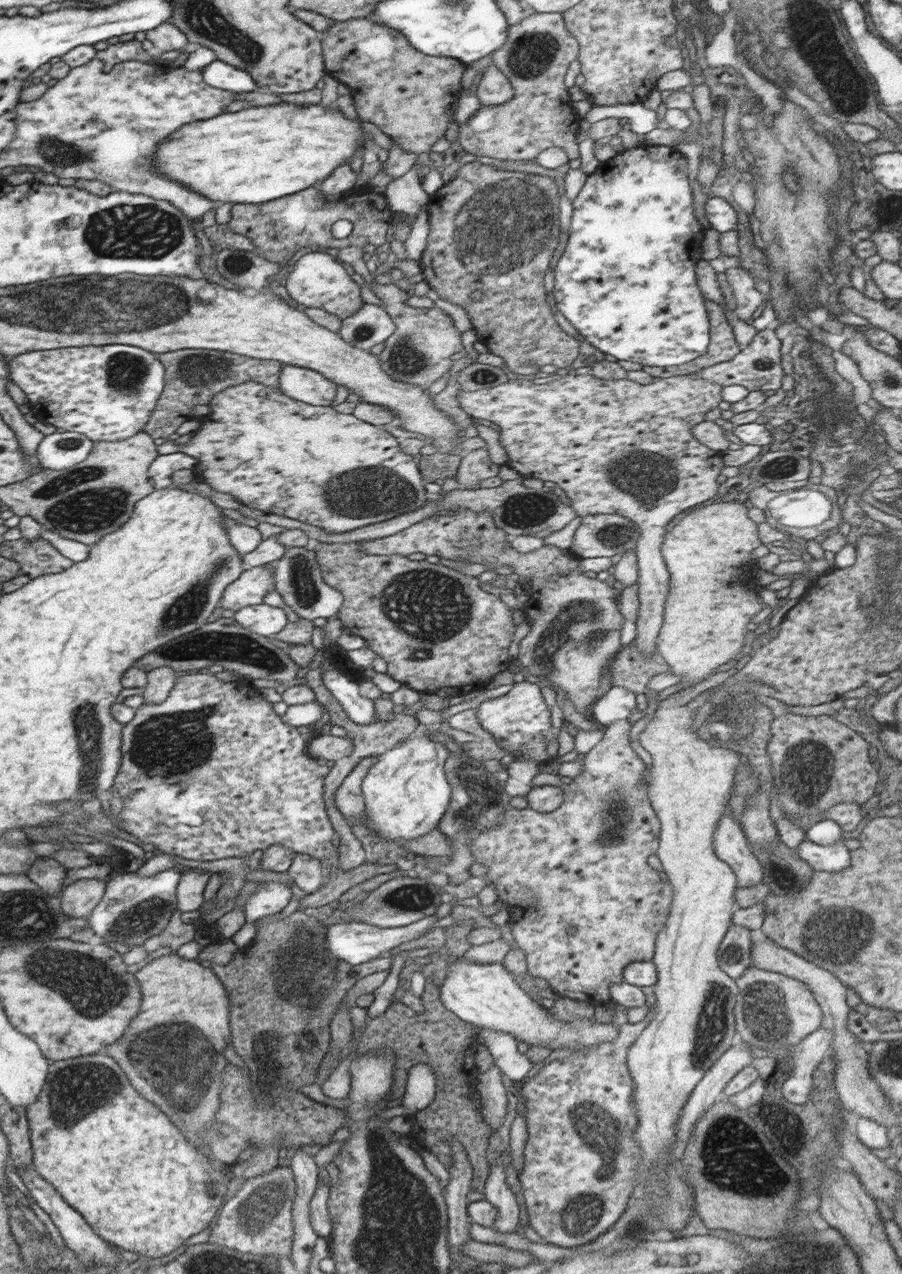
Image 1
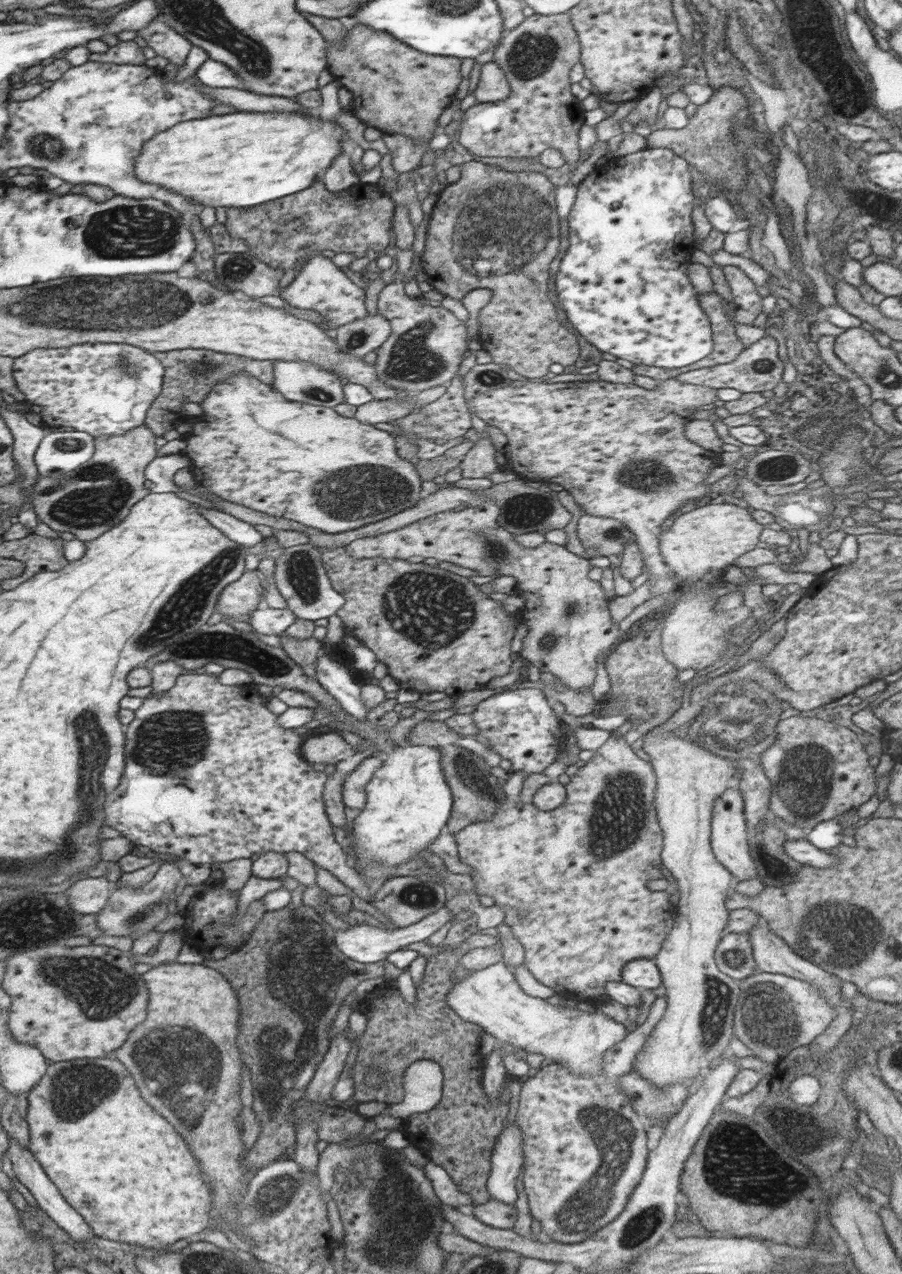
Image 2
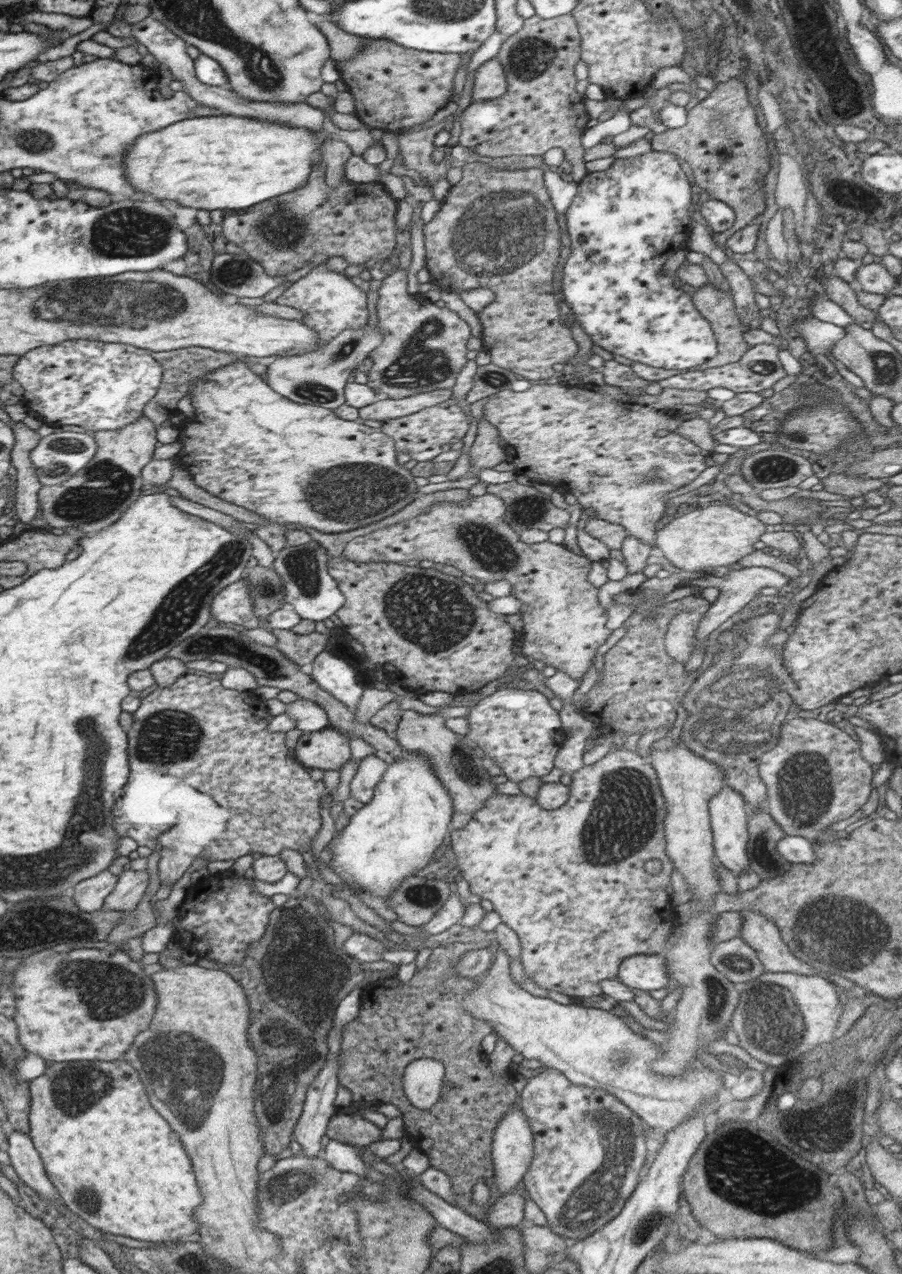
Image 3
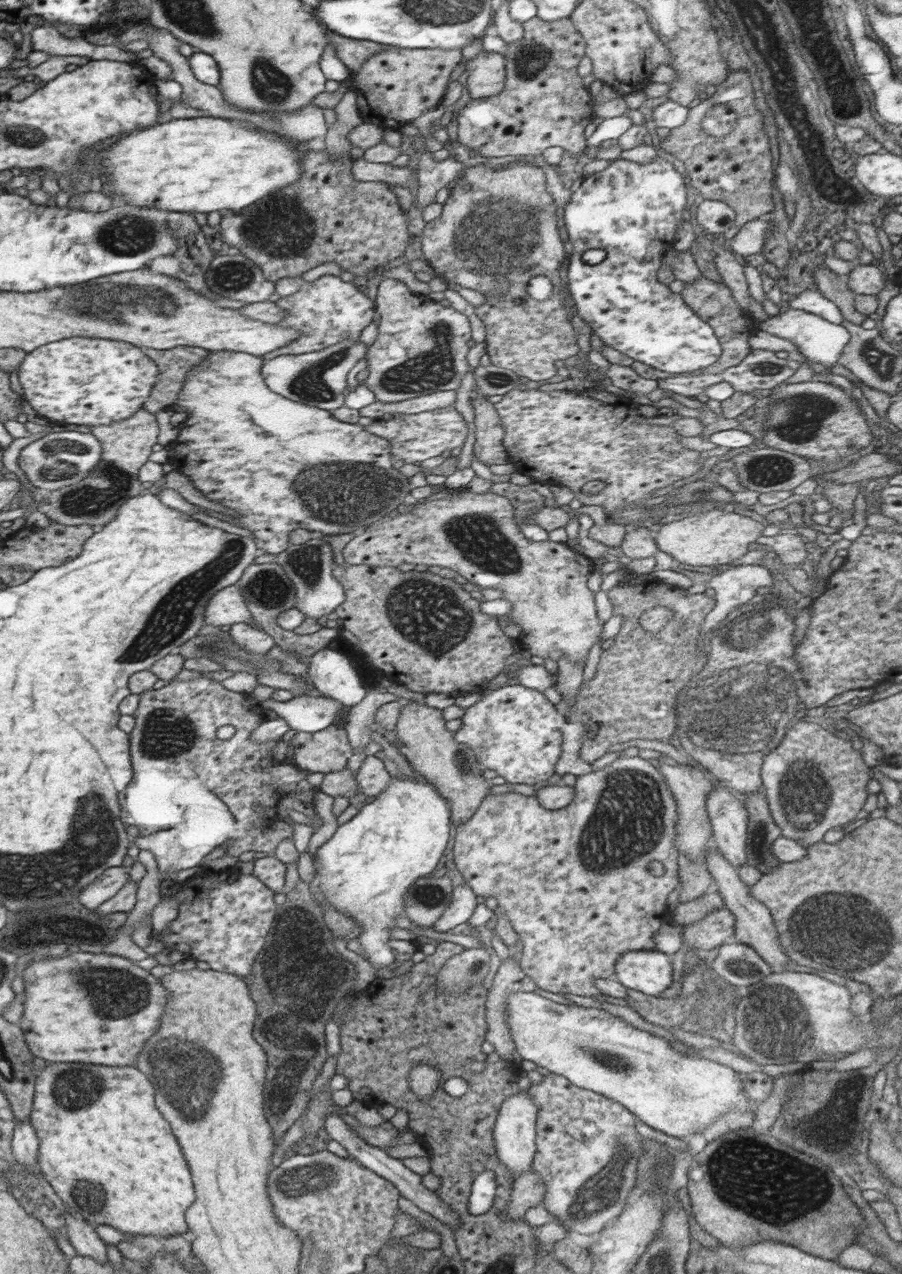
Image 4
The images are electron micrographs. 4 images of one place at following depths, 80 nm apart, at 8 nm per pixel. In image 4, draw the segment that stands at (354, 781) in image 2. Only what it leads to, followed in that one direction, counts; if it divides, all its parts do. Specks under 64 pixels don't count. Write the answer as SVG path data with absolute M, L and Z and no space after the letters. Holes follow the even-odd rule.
M374 755L363 758L361 767L357 770L359 793L366 797L378 797L390 784L391 776L384 767L384 762Z

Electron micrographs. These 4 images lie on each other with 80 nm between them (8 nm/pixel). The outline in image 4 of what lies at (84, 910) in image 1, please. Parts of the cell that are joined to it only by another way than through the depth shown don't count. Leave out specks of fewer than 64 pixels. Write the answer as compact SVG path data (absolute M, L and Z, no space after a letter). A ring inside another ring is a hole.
M124 866L106 869L99 877L82 888L77 898L88 910L98 908L104 901L110 900L129 880L128 869Z

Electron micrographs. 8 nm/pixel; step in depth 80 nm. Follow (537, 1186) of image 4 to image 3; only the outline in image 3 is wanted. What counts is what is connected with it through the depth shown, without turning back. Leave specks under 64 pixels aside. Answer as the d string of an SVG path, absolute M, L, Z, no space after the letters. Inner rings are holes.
M523 1182L521 1184L488 1206L487 1217L490 1225L498 1228L521 1227L524 1223L524 1207L527 1197L527 1190L525 1186L523 1187Z

